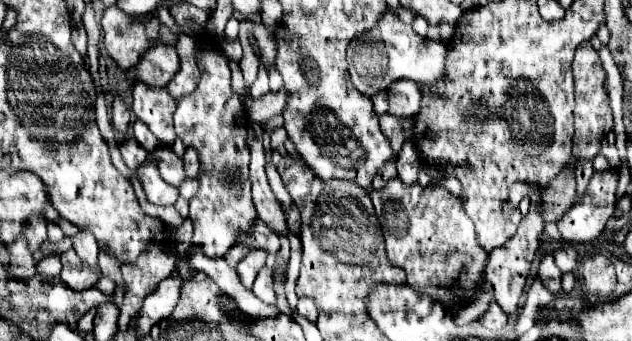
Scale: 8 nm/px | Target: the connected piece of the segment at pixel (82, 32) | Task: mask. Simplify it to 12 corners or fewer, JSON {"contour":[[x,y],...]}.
{"contour":[[83,26],[74,27],[74,47],[87,58],[87,33]]}

